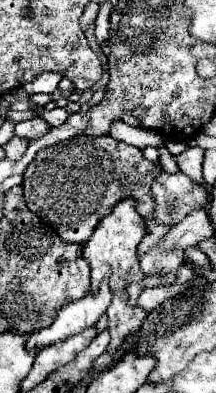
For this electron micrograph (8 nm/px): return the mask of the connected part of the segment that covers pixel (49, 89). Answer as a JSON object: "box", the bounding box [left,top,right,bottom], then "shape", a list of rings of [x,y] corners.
{"box":[23,72,65,96],"shape":[[[43,72],[41,76],[37,76],[35,80],[27,82],[23,88],[25,92],[31,96],[31,94],[39,94],[39,92],[45,92],[45,94],[53,94],[57,90],[57,84],[61,82],[61,78],[65,78],[65,74],[59,74],[59,72]]]}

